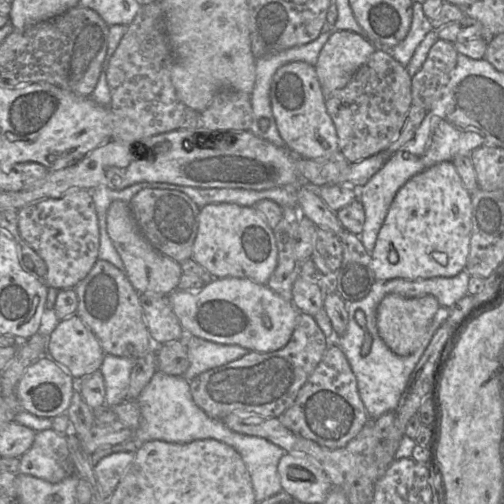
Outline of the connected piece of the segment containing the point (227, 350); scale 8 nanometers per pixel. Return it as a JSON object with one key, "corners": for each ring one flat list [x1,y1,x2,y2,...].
{"corners":[[185,335,189,367,183,377,190,381,210,369,240,359,249,351,238,345,225,345,207,341,194,335]]}

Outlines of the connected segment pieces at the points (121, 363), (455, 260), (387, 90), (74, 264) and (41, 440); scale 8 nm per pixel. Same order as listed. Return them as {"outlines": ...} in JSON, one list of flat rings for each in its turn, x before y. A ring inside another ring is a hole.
{"outlines":[[[104,353,100,371,105,384,105,403,115,406,127,399,130,374,135,360]],[[441,161,433,166,423,170,410,178,396,193,393,202,390,205,384,223,378,233,374,250,371,253,372,269,376,280,389,280,393,278,402,278,407,280,429,279,433,277,454,277,461,271,465,270,470,250,470,239,472,233,472,200,471,194,465,188,461,177,456,171,451,161],[391,249,395,249,398,254,396,263,391,263,388,254]],[[376,49,344,88,325,95,326,110,336,128,339,151,349,163,385,151,398,137,412,105,411,81,412,77,403,65,387,52]],[[71,189,60,198,48,198,18,210,18,230,24,241,43,259,47,287,74,288,98,259,99,225,91,191]],[[52,428,36,432,31,447,19,459,19,473,53,484,74,473,66,434]]]}

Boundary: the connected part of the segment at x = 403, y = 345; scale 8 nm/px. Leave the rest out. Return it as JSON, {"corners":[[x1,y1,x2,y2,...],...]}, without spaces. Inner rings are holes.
{"corners":[[388,294,377,309,377,327,381,339,398,356,412,354,422,343,422,336,427,332,440,304,433,295,405,298,398,294]]}

